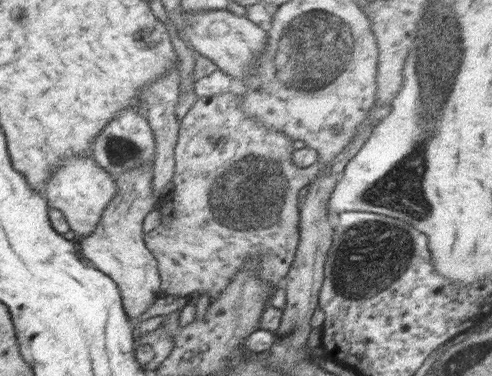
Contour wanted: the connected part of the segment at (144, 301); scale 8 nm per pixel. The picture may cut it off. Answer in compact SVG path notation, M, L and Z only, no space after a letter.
M142 164L139 168L128 170L115 177L118 186L118 196L109 203L109 206L103 211L100 221L95 230L84 237L80 244L80 252L90 260L95 268L98 268L103 274L106 274L117 284L125 312L129 319L137 322L137 318L147 312L151 305L161 295L161 279L158 271L158 262L154 254L146 247L144 242L143 219L148 212L155 210L159 206L161 197L154 196L152 191L153 164Z

